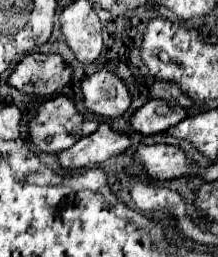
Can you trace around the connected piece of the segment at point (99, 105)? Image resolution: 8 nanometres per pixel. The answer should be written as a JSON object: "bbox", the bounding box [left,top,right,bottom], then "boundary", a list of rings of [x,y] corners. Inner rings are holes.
{"bbox":[81,70,131,118],"boundary":[[[99,70],[81,82],[85,108],[91,114],[117,118],[123,116],[131,104],[131,96],[121,78],[107,70]]]}

